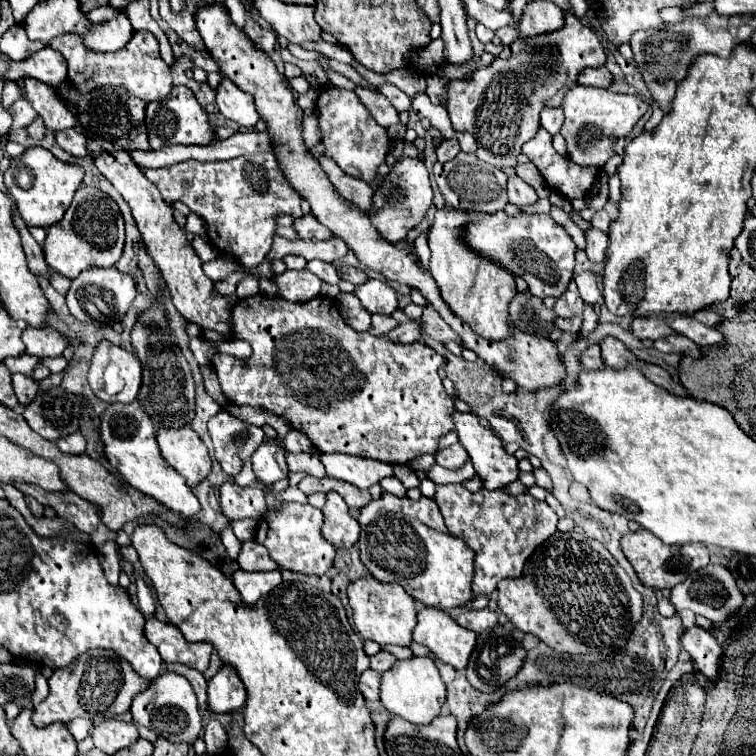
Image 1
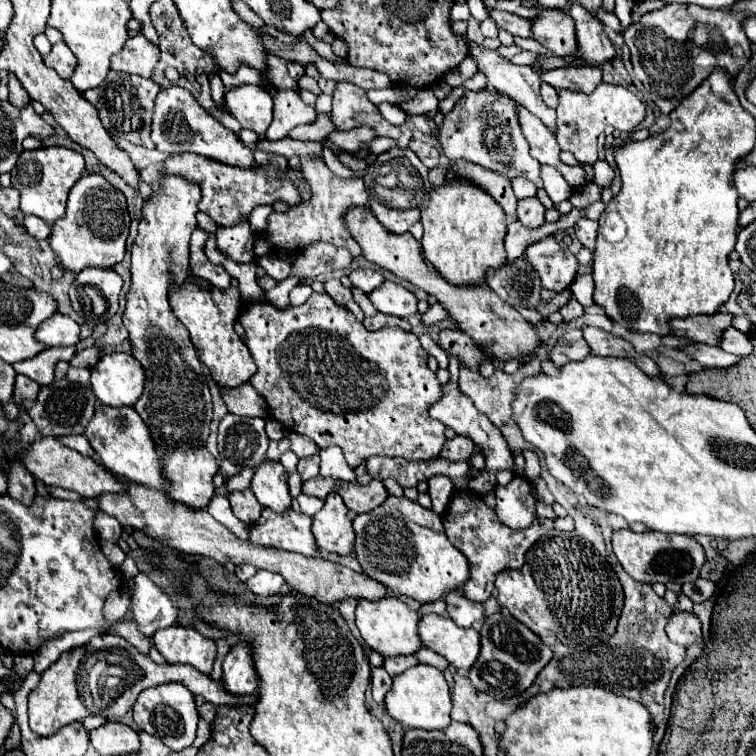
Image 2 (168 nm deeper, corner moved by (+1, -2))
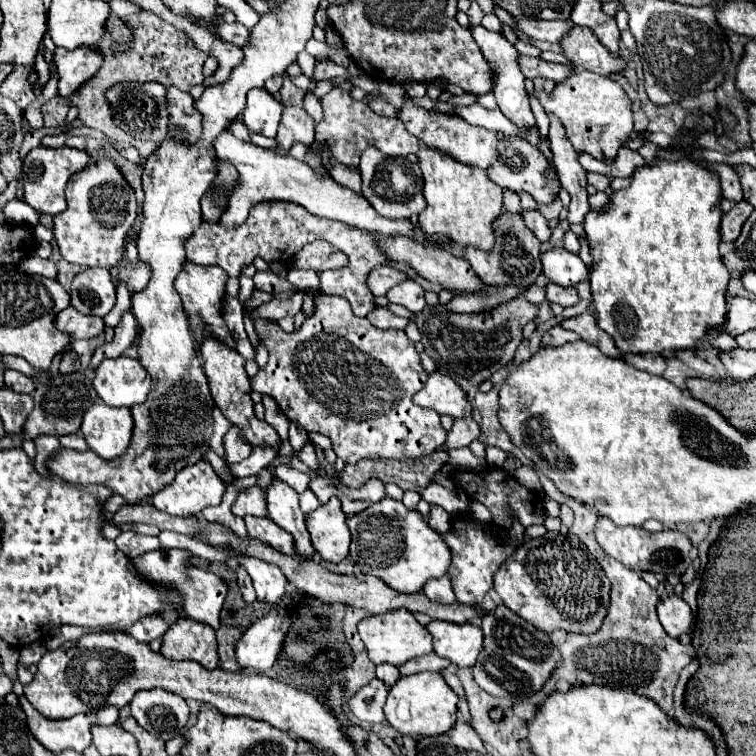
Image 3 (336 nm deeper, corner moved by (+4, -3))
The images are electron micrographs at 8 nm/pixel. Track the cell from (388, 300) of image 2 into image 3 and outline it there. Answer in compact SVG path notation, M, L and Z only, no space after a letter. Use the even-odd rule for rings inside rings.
M409 279L399 283L399 285L395 285L395 287L391 287L387 291L387 299L391 303L399 303L399 305L407 307L411 313L419 313L425 307L421 285L417 285L415 281L409 281Z

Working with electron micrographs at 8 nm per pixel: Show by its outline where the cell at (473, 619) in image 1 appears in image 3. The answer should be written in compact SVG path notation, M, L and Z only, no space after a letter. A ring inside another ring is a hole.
M445 575L445 577L439 577L439 579L431 579L427 581L427 585L423 587L423 593L431 599L431 601L439 601L443 605L455 605L459 603L455 593L453 593L453 587L451 587L451 579Z

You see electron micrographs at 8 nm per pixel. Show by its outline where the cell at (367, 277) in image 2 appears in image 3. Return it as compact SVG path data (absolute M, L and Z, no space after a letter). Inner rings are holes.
M381 265L381 267L375 267L375 269L369 273L369 277L367 277L367 287L369 287L369 291L371 291L373 295L385 295L387 289L395 287L397 283L401 283L401 281L405 281L405 279L407 279L405 273L393 269L393 267Z

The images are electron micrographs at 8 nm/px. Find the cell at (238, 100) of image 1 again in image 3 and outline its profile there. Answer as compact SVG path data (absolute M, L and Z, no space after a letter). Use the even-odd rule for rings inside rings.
M251 89L251 93L247 93L247 105L241 113L241 121L249 131L273 139L277 135L281 113L283 105L275 101L271 93L267 93L265 89Z

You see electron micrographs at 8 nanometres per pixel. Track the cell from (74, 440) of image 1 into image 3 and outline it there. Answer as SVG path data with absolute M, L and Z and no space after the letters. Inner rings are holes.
M81 433L63 435L63 437L59 437L59 441L61 441L61 447L67 447L67 449L75 449L75 451L85 451L87 449L87 443L85 443Z

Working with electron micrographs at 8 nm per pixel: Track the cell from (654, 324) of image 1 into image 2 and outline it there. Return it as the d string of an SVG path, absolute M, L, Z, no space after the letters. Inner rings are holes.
M720 312L714 316L688 316L682 320L672 320L672 332L676 336L690 336L696 342L706 342L710 346L716 346L718 340L722 340L722 332L732 326L732 314Z

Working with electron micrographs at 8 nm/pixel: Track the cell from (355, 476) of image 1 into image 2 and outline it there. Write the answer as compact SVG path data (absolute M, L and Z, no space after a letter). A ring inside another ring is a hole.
M330 446L330 448L320 450L320 458L322 458L320 476L328 476L334 480L350 480L350 482L356 480L354 470L346 464L342 450L338 446Z

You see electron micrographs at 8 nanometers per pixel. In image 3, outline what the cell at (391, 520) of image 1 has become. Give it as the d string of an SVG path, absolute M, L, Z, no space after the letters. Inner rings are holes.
M385 497L349 517L347 527L353 535L351 559L359 571L383 579L399 593L419 593L429 579L439 579L449 571L451 551L443 537L427 525L419 511L407 509L401 501Z

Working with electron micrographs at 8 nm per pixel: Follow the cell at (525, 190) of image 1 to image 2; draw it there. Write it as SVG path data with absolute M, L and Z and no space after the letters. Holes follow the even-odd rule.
M524 198L518 202L518 220L526 228L538 228L544 224L546 208L538 198Z

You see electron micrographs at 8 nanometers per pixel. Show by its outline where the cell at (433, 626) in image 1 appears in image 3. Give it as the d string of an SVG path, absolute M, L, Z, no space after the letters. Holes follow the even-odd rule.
M431 621L427 631L433 635L433 651L457 667L471 667L483 649L481 627Z

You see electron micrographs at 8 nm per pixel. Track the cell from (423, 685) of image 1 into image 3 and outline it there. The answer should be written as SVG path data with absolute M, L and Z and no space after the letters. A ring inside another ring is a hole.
M415 673L409 677L399 677L397 683L389 691L391 699L385 703L385 719L391 727L401 733L423 737L423 735L439 735L453 727L457 713L457 695L445 683L441 673Z

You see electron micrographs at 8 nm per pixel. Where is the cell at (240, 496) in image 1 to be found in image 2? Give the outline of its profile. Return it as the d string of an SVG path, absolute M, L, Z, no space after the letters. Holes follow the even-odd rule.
M246 488L242 492L232 492L228 496L228 500L232 504L234 514L246 524L252 524L262 514L262 506L258 504L258 500L254 500L254 492L250 492L250 488Z

